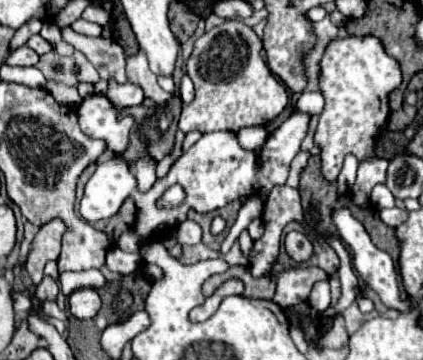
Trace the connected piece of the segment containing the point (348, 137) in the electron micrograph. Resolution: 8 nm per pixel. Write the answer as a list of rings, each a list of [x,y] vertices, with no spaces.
[[[375,35],[335,37],[325,47],[319,61],[319,89],[325,97],[325,109],[315,131],[315,145],[321,149],[321,173],[325,181],[335,181],[345,155],[355,155],[359,161],[375,157],[377,137],[389,121],[389,93],[401,85],[401,67],[383,49]]]

